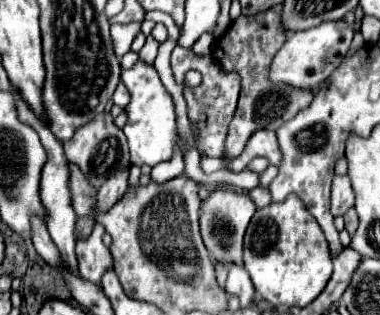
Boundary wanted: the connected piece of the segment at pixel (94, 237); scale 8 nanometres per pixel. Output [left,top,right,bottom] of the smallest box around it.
[75,223,113,283]

